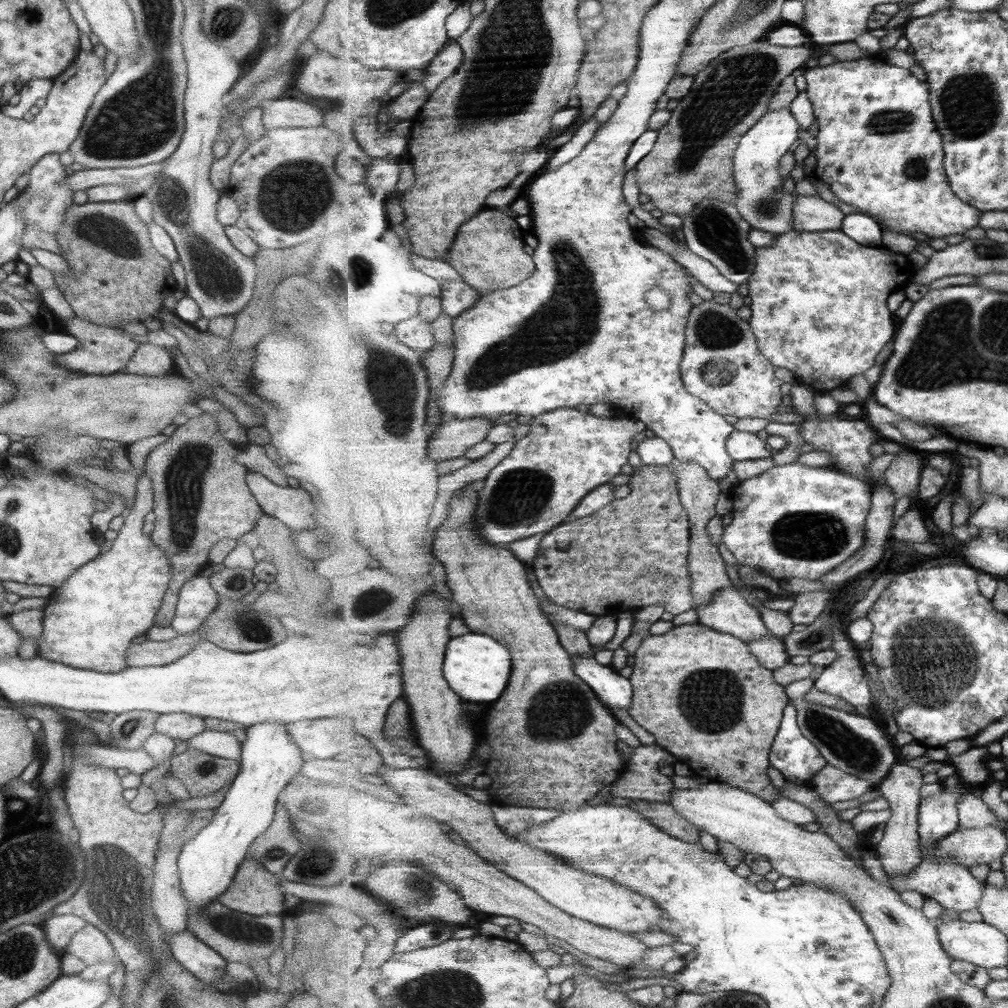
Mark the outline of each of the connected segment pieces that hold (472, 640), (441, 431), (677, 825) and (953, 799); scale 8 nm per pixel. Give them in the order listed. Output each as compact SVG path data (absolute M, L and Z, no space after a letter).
M470 631L452 639L445 662L445 676L451 688L464 701L494 704L508 691L510 680L515 672L515 654L496 637L488 634L476 634Z
M474 417L469 419L451 418L434 430L431 439L431 455L435 461L462 458L477 444L489 438L496 426L495 418Z
M633 800L630 808L639 810L645 818L651 820L664 832L691 844L700 843L701 828L690 822L678 809L668 802L654 802L647 800Z
M959 771L946 778L944 792L922 799L920 834L922 842L937 843L961 827L960 802L967 794L980 795L986 785L973 785L961 777Z

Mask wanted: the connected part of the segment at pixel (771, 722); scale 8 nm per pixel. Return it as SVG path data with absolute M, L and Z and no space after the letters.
M697 622L695 624L675 626L666 634L660 636L650 636L636 651L634 658L636 658L637 663L631 681L635 687L635 696L629 712L642 728L645 728L648 732L655 735L657 744L662 745L665 749L670 751L678 761L687 764L689 768L692 769L692 772L698 776L707 777L712 782L719 781L720 783L728 783L736 788L747 789L748 792L756 793L774 805L775 802L781 798L781 792L769 773L770 767L773 766L771 763L772 747L776 742L776 737L779 735L785 717L786 707L788 707L792 701L788 695L787 688L777 681L775 671L769 669L759 659L759 656L755 655L751 643L732 634L718 632L718 630L714 630Z

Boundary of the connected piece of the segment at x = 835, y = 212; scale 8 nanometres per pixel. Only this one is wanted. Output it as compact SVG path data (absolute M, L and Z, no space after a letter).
M800 195L797 198L793 230L798 232L826 232L843 230L846 214L832 202L818 196Z

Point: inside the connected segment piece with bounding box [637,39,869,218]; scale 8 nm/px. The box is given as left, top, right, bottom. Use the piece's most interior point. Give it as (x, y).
(733, 94)

